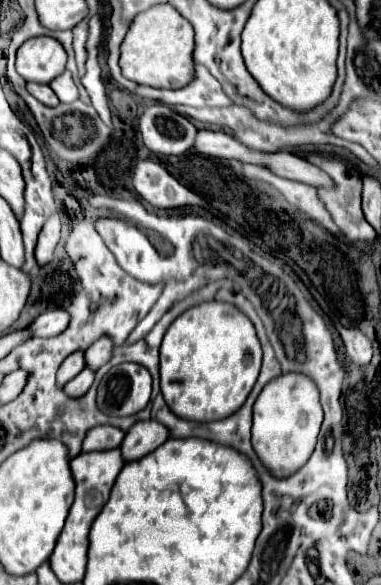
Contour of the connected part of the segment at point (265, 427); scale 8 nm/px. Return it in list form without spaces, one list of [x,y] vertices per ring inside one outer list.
[[[284,373],[282,377],[272,379],[254,403],[252,447],[274,477],[290,477],[312,455],[320,425],[322,407],[314,381],[302,373]]]

